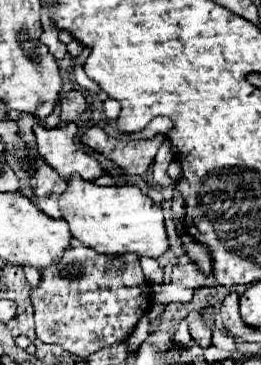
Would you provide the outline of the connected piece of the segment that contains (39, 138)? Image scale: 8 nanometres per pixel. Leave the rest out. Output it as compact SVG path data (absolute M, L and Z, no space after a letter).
M74 122L58 125L54 129L34 125L38 153L62 179L80 175L86 181L94 181L104 175L104 169L92 155L74 145L77 132L78 126Z

